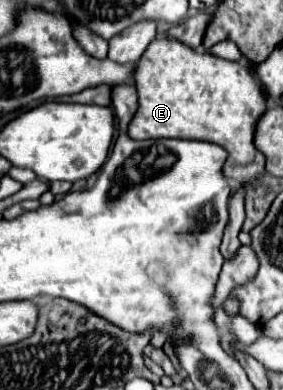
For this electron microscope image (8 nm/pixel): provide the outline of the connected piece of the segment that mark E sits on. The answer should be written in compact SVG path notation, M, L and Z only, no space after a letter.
M158 36L144 50L142 58L134 68L134 88L138 94L138 110L128 124L128 136L132 140L146 138L186 138L204 140L228 150L228 160L224 164L224 174L238 184L252 184L264 172L264 156L254 146L254 126L260 114L266 110L266 96L262 86L250 76L248 68L240 62L222 60L204 50L194 50L184 46L174 38Z

